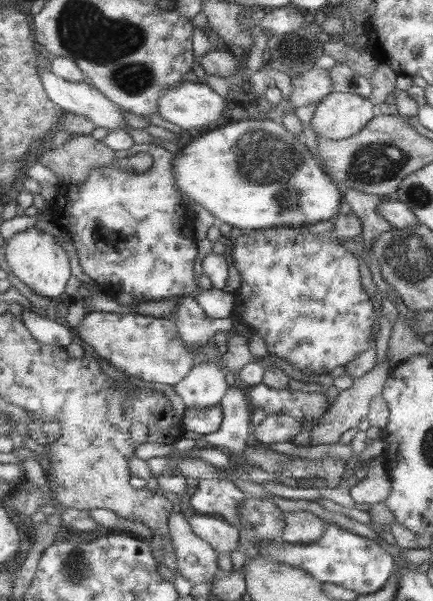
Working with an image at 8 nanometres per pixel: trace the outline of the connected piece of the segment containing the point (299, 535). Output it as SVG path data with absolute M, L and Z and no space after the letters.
M289 512L286 513L286 529L281 540L293 545L317 543L329 526L329 522L311 512Z

